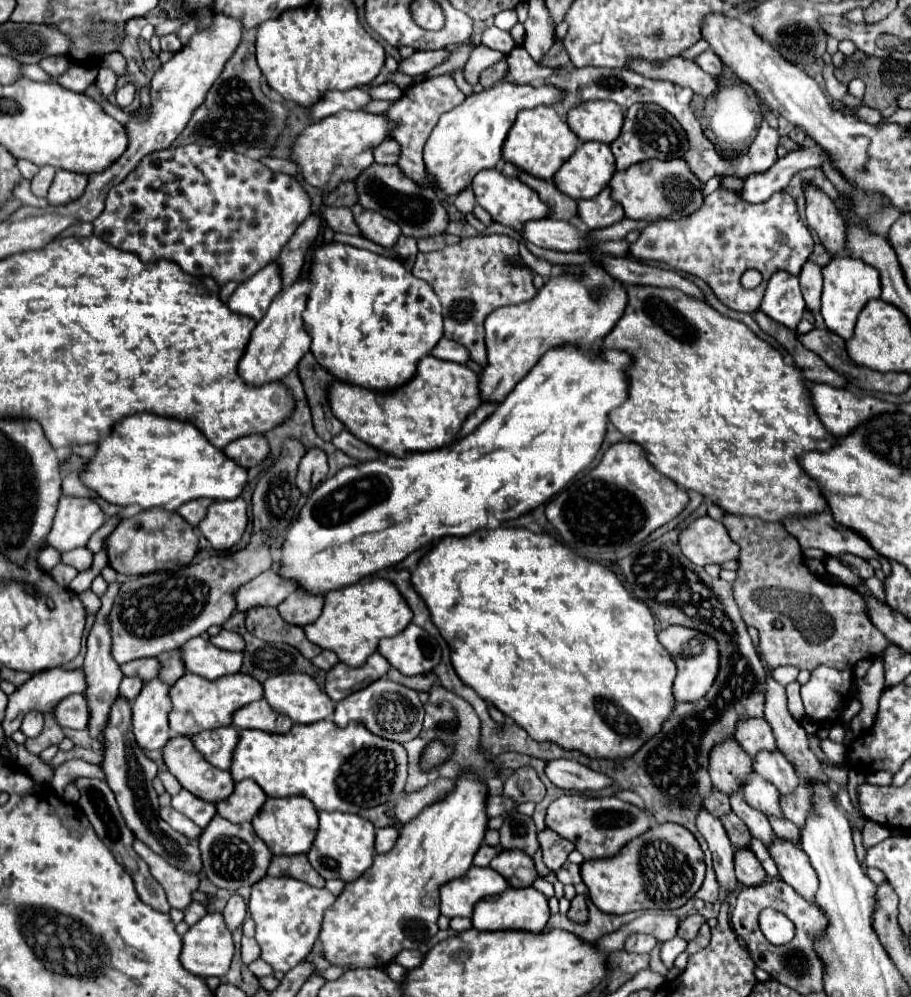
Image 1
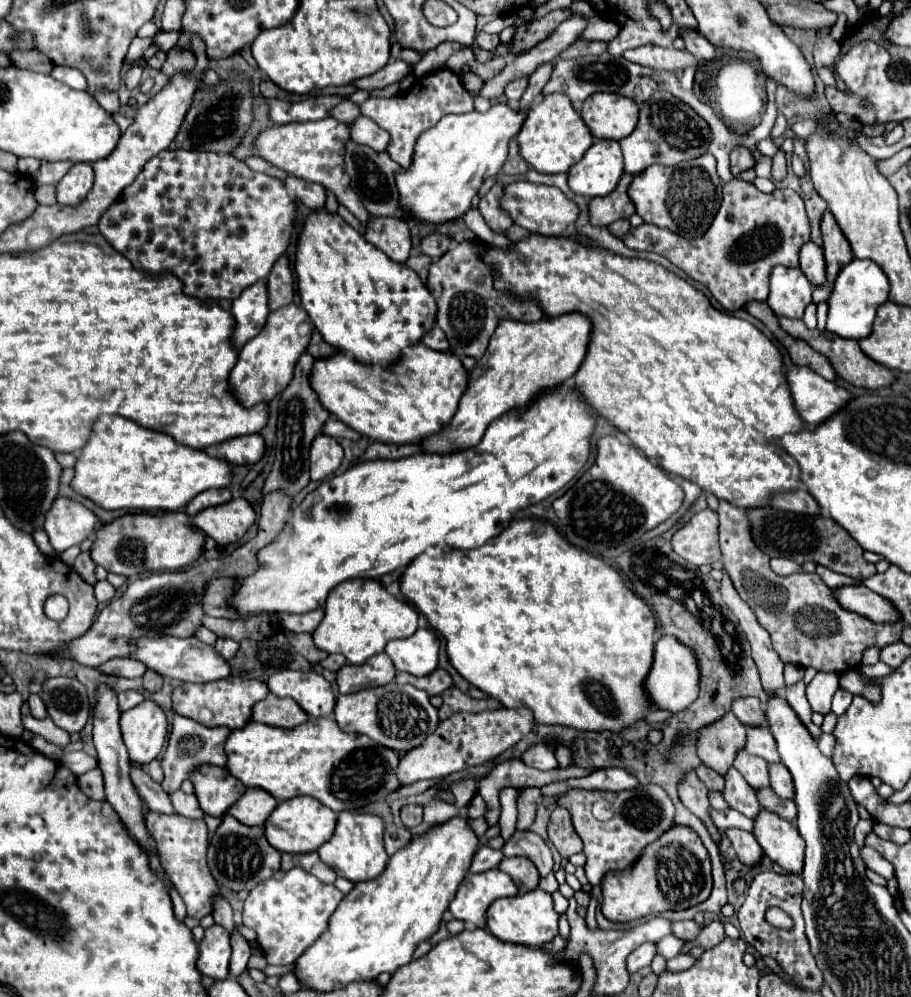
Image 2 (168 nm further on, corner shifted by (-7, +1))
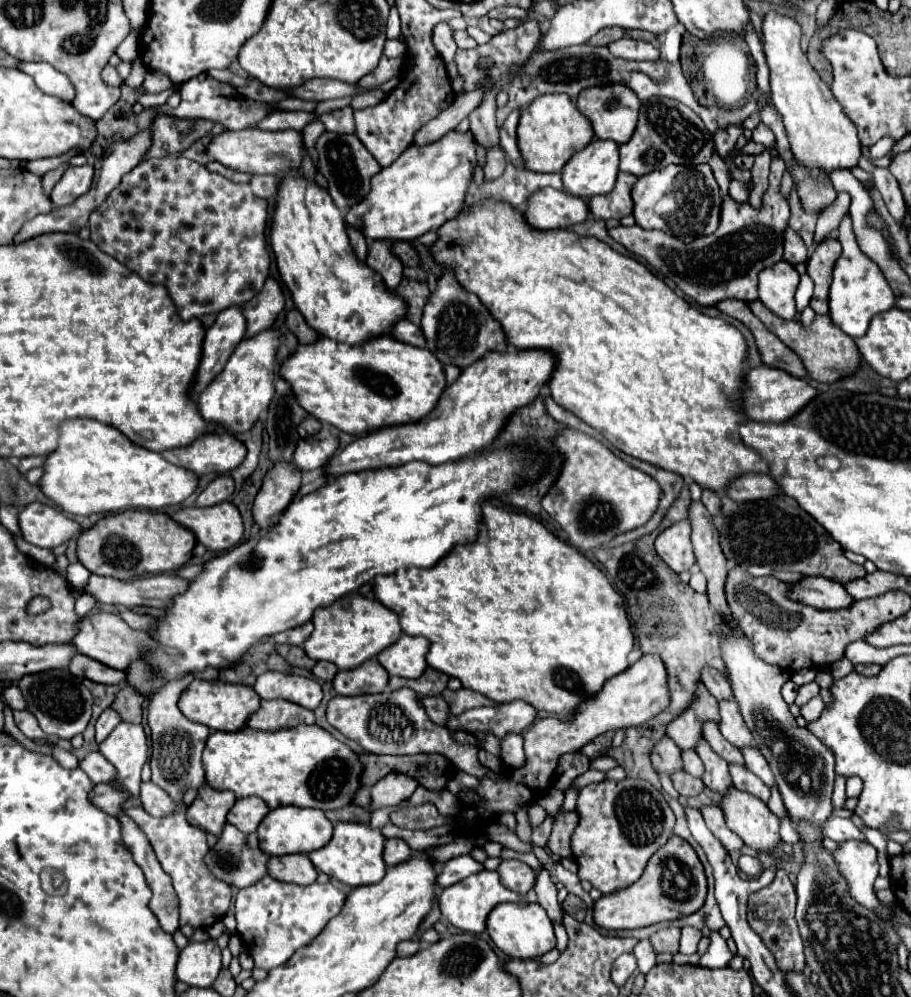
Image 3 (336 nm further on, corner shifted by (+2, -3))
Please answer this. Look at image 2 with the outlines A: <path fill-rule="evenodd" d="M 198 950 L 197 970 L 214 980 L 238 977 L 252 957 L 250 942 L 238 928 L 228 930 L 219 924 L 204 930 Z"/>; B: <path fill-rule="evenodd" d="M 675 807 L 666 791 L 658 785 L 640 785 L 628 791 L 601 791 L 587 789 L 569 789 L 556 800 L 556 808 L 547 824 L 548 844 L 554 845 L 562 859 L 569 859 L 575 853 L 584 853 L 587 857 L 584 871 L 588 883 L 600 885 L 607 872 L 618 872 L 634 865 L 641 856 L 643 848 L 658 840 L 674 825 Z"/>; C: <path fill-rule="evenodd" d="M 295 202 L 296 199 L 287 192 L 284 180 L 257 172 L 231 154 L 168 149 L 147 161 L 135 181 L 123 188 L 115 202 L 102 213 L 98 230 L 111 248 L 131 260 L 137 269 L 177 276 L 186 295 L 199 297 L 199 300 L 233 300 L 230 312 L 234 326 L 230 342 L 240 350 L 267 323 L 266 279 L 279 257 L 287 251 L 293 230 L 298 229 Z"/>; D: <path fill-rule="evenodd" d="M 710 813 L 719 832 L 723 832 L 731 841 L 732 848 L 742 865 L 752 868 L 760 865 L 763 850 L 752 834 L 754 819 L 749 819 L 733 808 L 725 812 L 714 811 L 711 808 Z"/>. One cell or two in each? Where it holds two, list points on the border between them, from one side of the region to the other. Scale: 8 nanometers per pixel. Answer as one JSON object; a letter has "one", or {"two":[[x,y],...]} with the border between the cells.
{"A":{"two":[[230,930],[229,944],[231,954],[228,970],[231,976]]},"B":{"two":[[556,806],[563,807],[570,814],[572,827],[583,845],[582,851]]},"C":{"two":[[265,280],[261,279],[247,286],[233,300]]},"D":{"two":[[723,832],[728,827],[739,827],[751,833]]}}

